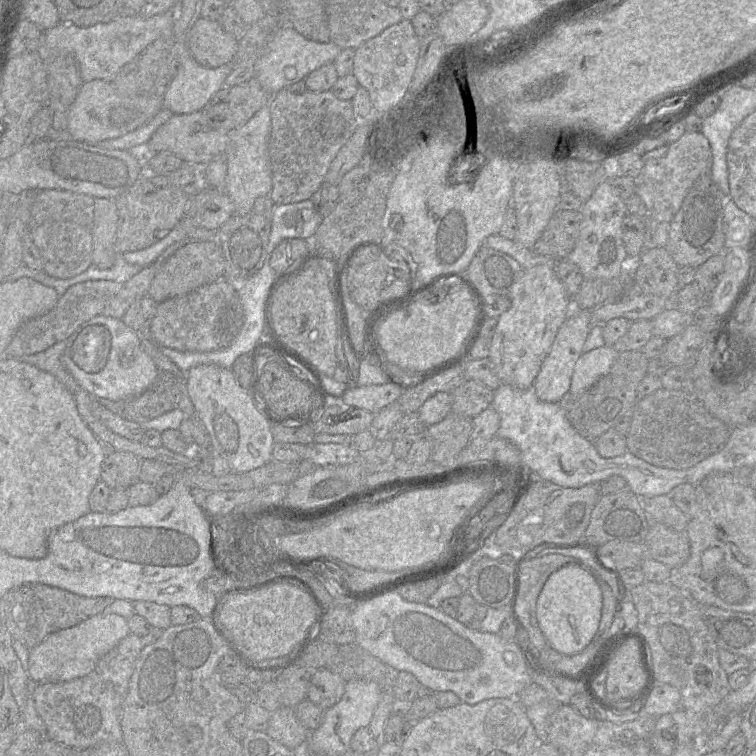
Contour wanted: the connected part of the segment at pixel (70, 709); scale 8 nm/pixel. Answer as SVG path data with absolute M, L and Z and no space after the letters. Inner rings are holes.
M129 633L88 675L66 682L39 683L33 696L36 711L46 725L46 738L76 749L122 742L121 707L135 663L144 647L141 637Z

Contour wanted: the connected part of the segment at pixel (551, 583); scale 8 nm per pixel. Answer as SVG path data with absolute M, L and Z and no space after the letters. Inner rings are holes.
M578 563L554 571L536 601L536 619L550 648L565 655L580 653L596 633L601 616L602 593L595 577Z

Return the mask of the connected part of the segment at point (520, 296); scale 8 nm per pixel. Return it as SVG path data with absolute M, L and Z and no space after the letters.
M539 264L523 269L519 279L510 287L508 308L497 318L496 330L491 338L489 359L502 384L518 389L527 389L539 373L541 364L547 356L559 328L573 310L573 299L566 292L562 282L554 272L553 264Z

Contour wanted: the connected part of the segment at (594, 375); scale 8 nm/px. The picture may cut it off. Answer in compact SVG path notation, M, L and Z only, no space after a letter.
M608 345L583 352L576 361L569 392L579 393L593 386L609 372L619 353Z

